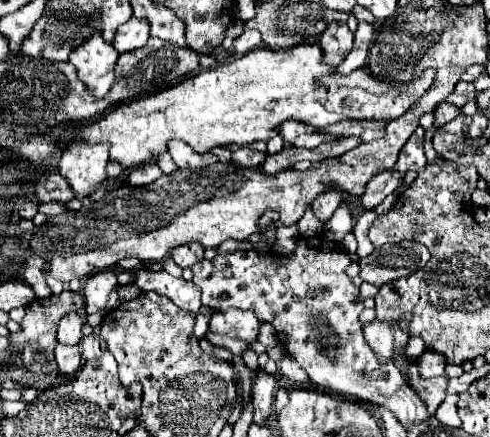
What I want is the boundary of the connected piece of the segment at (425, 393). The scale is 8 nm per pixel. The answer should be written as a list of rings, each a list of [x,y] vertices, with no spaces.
[[[415,367],[409,369],[409,379],[413,391],[425,401],[431,415],[435,415],[439,403],[445,399],[447,389],[447,377],[433,377],[433,379],[421,379],[419,371]]]

